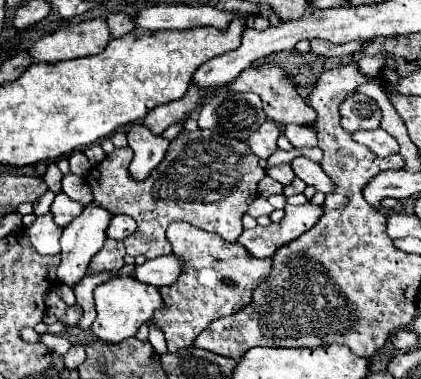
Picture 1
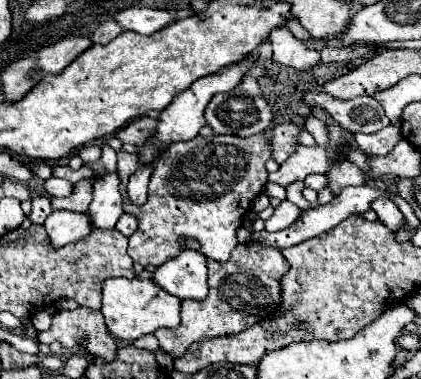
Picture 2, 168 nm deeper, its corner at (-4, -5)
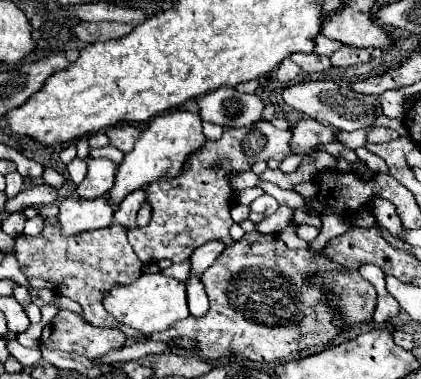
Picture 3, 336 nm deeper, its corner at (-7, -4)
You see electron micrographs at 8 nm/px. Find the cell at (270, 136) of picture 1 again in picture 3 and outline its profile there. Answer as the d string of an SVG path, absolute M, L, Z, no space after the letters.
M302 119L292 127L290 149L296 155L306 155L318 143L332 143L334 139L336 139L336 133L332 127L316 123L314 119Z

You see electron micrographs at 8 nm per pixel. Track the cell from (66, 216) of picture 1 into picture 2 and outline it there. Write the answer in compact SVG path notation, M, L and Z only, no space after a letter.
M81 180L73 184L71 196L53 198L51 204L55 210L73 210L73 212L87 212L93 198L93 180Z

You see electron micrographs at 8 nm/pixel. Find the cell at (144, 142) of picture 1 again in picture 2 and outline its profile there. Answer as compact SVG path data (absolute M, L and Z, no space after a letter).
M139 166L137 172L133 172L129 176L127 196L129 196L131 204L137 204L137 206L145 204L145 200L147 200L147 184L149 184L151 172L153 172L153 166Z

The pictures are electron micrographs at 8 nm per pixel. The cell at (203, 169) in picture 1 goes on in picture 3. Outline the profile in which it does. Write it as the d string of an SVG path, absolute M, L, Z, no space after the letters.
M260 121L254 127L224 129L218 141L206 141L200 149L190 153L182 167L182 175L176 179L158 179L148 183L146 195L152 205L152 219L146 227L128 231L128 241L142 263L170 259L172 263L186 261L192 251L208 241L222 241L226 247L234 245L228 229L232 227L230 209L236 203L236 189L230 183L234 173L250 171L252 163L268 159L286 159L290 155L290 131L280 131L268 121Z

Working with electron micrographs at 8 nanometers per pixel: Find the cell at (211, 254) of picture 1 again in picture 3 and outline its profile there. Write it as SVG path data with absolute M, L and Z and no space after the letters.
M246 233L232 247L226 247L202 275L210 299L208 313L202 317L190 315L168 331L152 335L152 339L168 343L172 349L176 349L176 339L190 339L196 343L196 353L212 361L228 351L260 363L288 361L298 351L324 345L344 331L344 327L334 323L332 311L324 303L326 291L306 285L310 275L332 269L338 267L320 253L288 249L278 235Z

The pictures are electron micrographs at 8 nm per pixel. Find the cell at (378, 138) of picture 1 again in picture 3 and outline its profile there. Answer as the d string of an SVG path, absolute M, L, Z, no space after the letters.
M374 127L370 133L368 133L368 143L384 143L384 141L390 141L390 139L396 139L398 133L392 131L390 127Z

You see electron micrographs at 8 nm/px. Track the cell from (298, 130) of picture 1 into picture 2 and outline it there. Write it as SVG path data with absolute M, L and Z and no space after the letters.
M297 146L295 154L287 158L277 172L269 174L269 180L287 186L295 180L305 180L307 174L325 174L327 170L329 170L329 158L321 146L315 148Z

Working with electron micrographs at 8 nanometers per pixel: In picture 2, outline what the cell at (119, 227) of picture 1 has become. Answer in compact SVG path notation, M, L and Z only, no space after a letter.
M123 214L121 220L117 222L117 230L119 230L121 234L125 234L127 238L137 230L137 226L139 226L139 224L137 224L137 218L135 218L133 214Z

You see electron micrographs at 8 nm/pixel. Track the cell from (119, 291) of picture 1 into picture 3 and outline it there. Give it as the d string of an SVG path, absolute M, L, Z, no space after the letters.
M162 273L140 275L136 283L116 285L108 291L108 295L104 295L102 303L118 323L140 331L144 337L150 337L158 331L166 331L168 327L172 327L172 323L186 319L190 315L186 305L186 285Z

